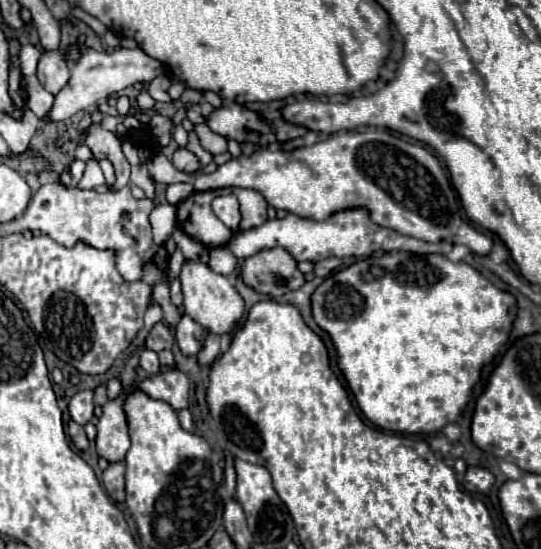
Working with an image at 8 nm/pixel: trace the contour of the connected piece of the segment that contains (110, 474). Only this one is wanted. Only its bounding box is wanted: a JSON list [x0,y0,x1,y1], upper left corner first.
[102,461,124,503]

